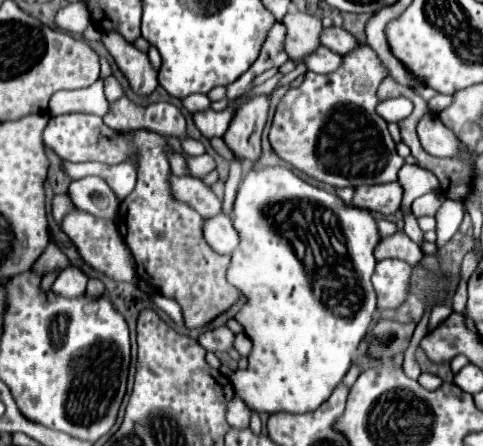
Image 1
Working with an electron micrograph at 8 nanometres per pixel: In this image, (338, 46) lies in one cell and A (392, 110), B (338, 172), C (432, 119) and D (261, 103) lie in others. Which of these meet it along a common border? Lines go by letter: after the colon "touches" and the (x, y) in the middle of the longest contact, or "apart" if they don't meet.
A: apart
B: touches (348, 52)
C: apart
D: apart

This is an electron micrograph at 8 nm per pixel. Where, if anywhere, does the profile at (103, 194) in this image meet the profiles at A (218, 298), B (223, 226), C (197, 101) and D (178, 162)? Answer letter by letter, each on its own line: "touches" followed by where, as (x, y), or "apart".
A: touches (118, 211)
B: apart
C: apart
D: apart

